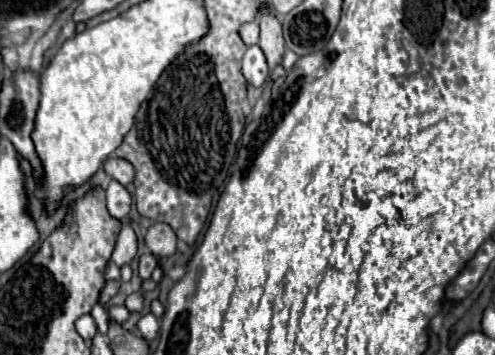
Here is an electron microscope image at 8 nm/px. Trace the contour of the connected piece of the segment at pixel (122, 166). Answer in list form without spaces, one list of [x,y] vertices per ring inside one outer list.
[[[110,157],[102,165],[102,169],[122,185],[128,185],[134,179],[134,167],[126,159],[120,159],[120,157]]]

